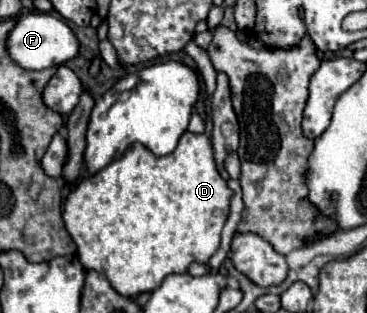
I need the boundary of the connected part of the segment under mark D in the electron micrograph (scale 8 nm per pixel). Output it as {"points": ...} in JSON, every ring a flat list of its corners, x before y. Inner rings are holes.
{"points":[[186,131,170,155,158,157,136,143,120,159,112,161,96,175,82,179,64,203,64,223,78,247,82,265,106,275,120,295,136,297,144,291,158,289,162,279,170,273,186,273,188,265,194,261,206,263,220,247,220,233,228,217,232,195,212,161,210,139]]}

